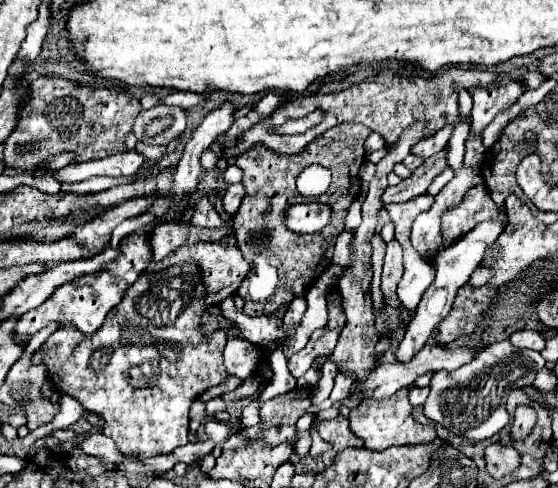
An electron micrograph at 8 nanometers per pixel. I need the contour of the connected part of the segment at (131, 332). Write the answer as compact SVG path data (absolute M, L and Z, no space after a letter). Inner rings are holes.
M173 265L163 269L163 273L143 273L91 337L75 333L71 325L59 327L41 349L35 351L31 361L47 365L49 381L57 391L75 397L85 411L103 417L105 435L111 437L123 453L139 459L171 453L175 447L189 443L187 427L191 403L203 391L227 379L223 363L225 331L217 329L211 337L203 337L201 321L211 313L211 305L205 305L205 297L207 289L203 287L203 275L197 265Z

